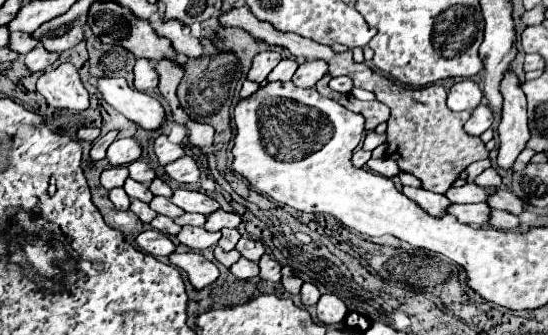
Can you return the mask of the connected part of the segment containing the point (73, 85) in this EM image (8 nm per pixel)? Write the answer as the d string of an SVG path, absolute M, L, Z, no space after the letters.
M61 63L55 69L41 73L37 91L45 97L49 107L83 111L89 107L89 93L85 91L73 63Z

